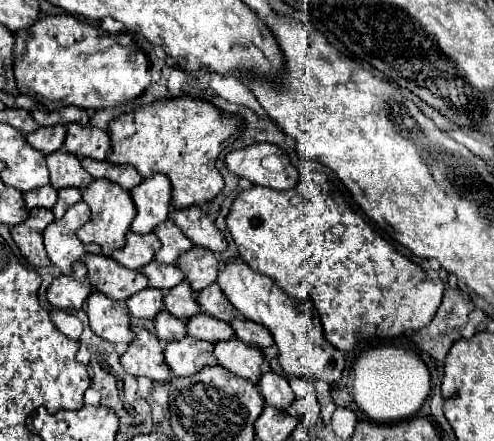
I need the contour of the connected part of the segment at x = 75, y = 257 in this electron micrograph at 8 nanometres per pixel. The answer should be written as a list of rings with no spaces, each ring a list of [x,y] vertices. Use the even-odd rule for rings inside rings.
[[[79,201],[73,207],[69,207],[61,219],[55,219],[43,231],[47,255],[51,263],[61,269],[63,275],[71,273],[73,261],[79,261],[87,253],[85,245],[79,241],[75,233],[83,223],[89,221],[89,215],[89,205],[85,205],[85,201]]]

